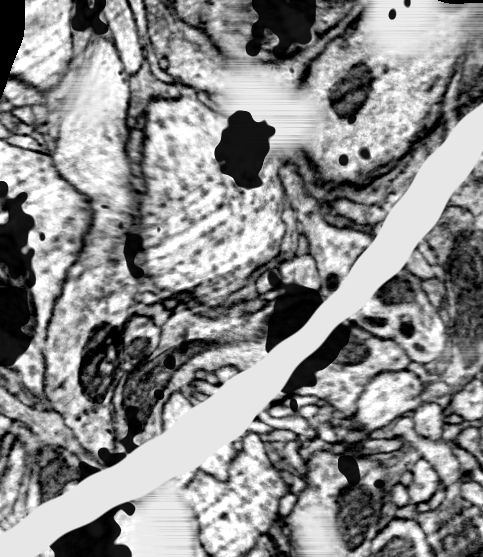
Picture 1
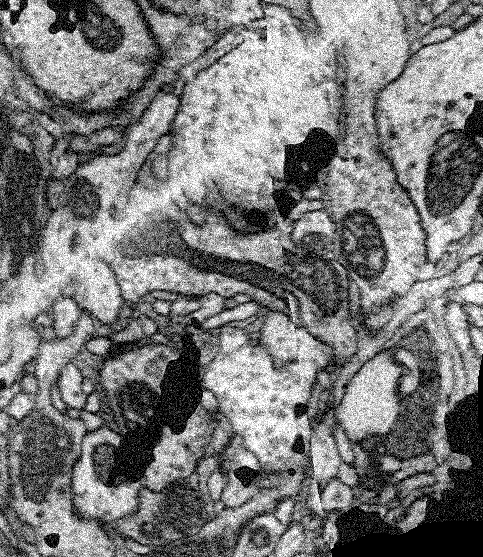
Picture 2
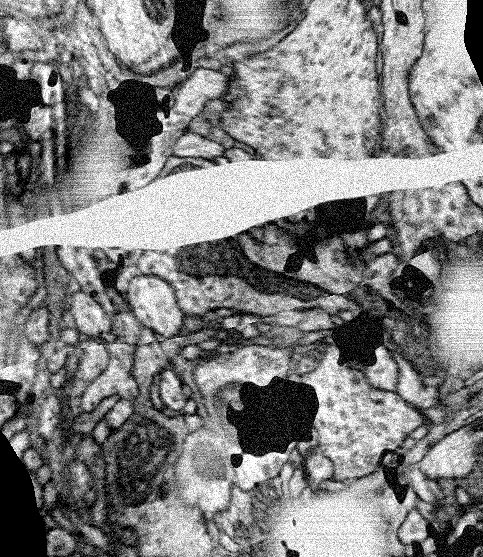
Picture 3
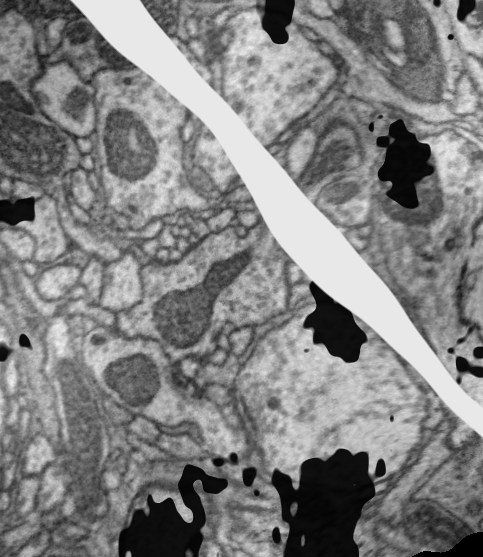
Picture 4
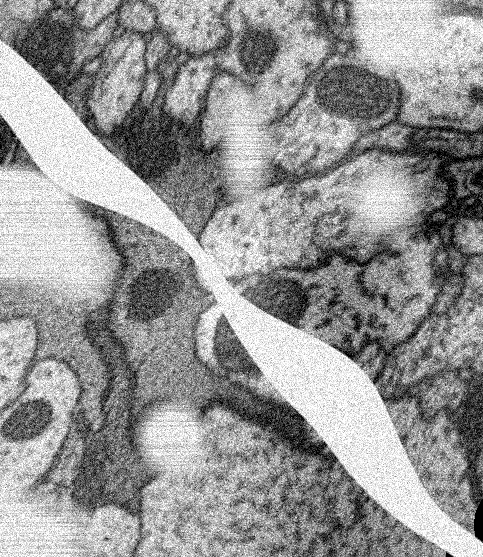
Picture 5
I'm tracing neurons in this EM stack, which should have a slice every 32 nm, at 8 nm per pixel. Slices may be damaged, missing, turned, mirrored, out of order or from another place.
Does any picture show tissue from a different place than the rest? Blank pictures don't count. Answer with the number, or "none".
5

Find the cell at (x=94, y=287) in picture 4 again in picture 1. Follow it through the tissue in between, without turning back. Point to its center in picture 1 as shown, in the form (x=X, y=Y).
(x=428, y=419)

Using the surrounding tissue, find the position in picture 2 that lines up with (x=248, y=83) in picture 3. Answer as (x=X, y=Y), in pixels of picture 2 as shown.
(x=192, y=107)

